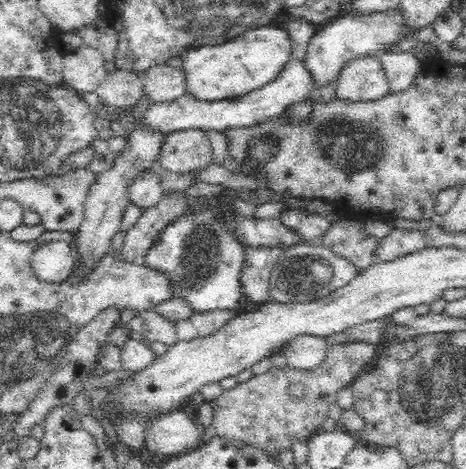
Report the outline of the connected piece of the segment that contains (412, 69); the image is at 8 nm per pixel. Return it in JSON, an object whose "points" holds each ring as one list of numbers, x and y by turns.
{"points":[[410,51,388,52,380,56,379,60,388,80,389,91,392,93,408,89,423,65]]}

